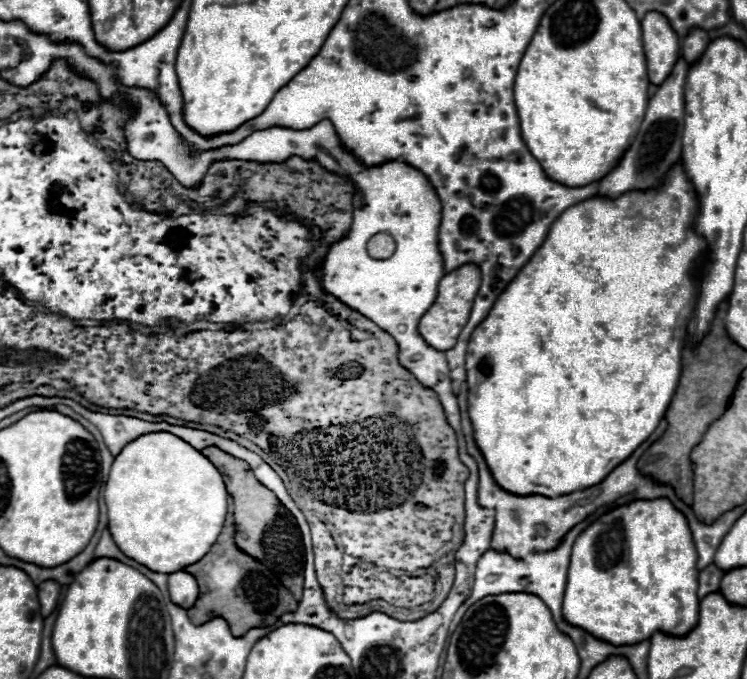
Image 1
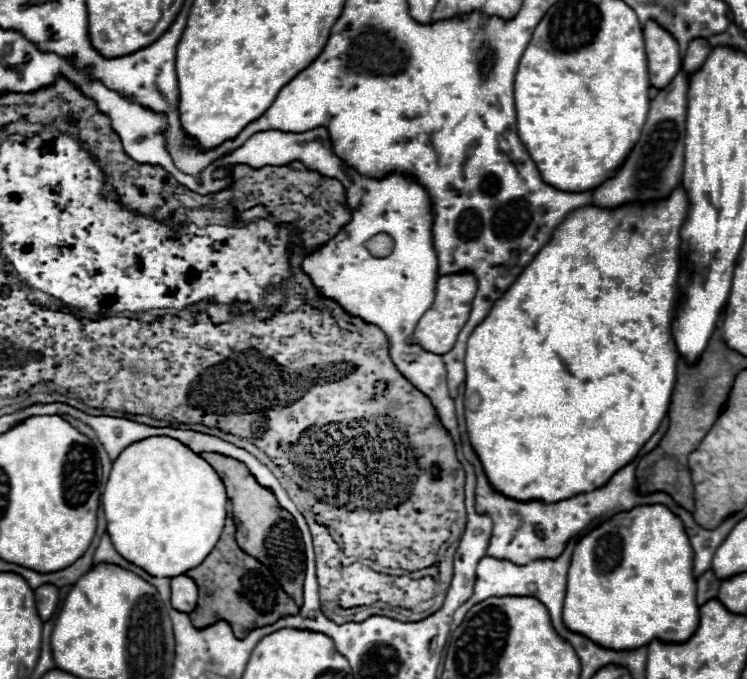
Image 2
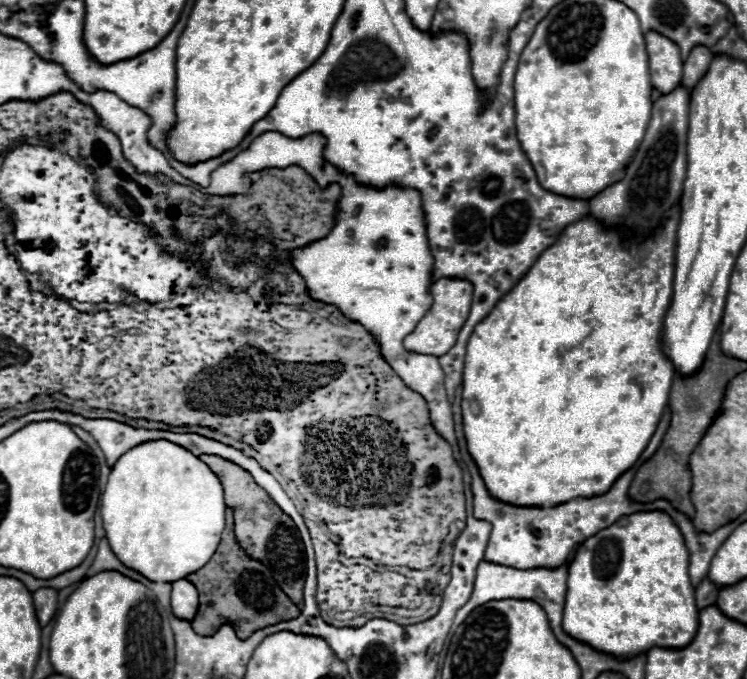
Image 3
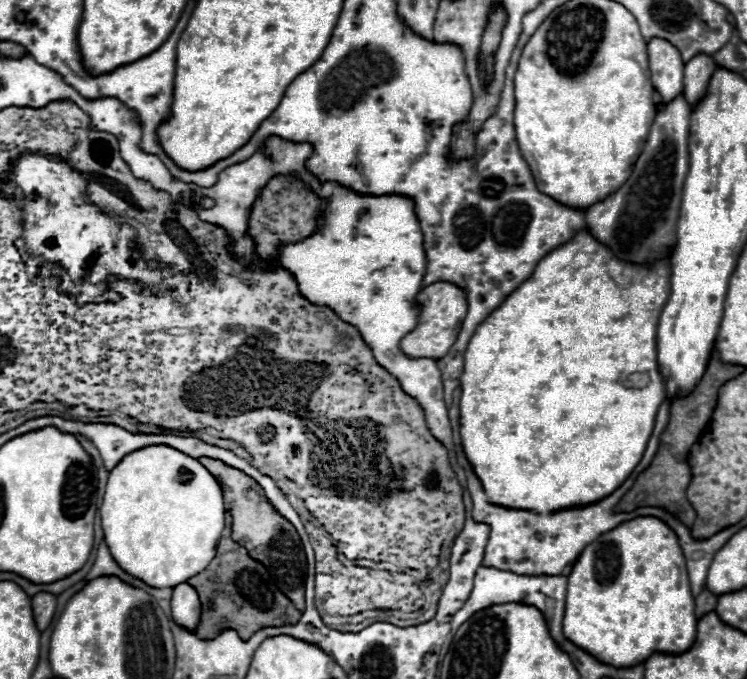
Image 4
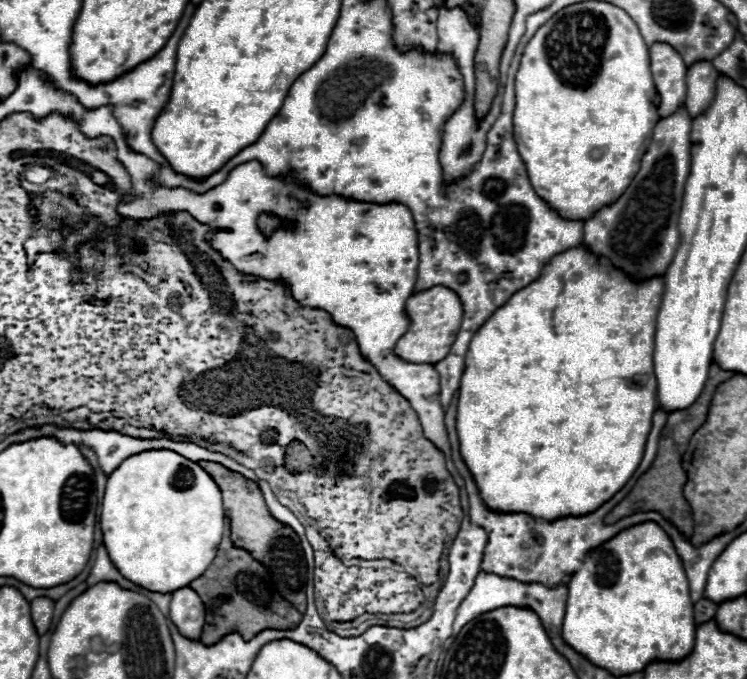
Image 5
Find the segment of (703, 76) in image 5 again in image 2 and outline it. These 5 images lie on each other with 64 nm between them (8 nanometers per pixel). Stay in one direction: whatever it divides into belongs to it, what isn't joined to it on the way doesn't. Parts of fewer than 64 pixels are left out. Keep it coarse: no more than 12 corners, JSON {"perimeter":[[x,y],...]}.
{"perimeter":[[706,38],[688,44],[682,66],[688,76],[708,58],[710,44]]}

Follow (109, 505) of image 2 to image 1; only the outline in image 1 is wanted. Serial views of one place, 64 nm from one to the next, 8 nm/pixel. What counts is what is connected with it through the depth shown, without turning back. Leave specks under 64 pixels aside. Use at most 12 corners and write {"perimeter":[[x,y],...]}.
{"perimeter":[[170,432],[128,442],[108,528],[162,574],[200,560],[228,512],[218,468]]}

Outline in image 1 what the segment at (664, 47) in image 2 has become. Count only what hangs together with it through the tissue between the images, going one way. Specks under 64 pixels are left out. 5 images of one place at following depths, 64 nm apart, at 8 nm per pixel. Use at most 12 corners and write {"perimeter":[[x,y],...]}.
{"perimeter":[[660,12],[640,24],[648,78],[662,84],[680,40]]}

